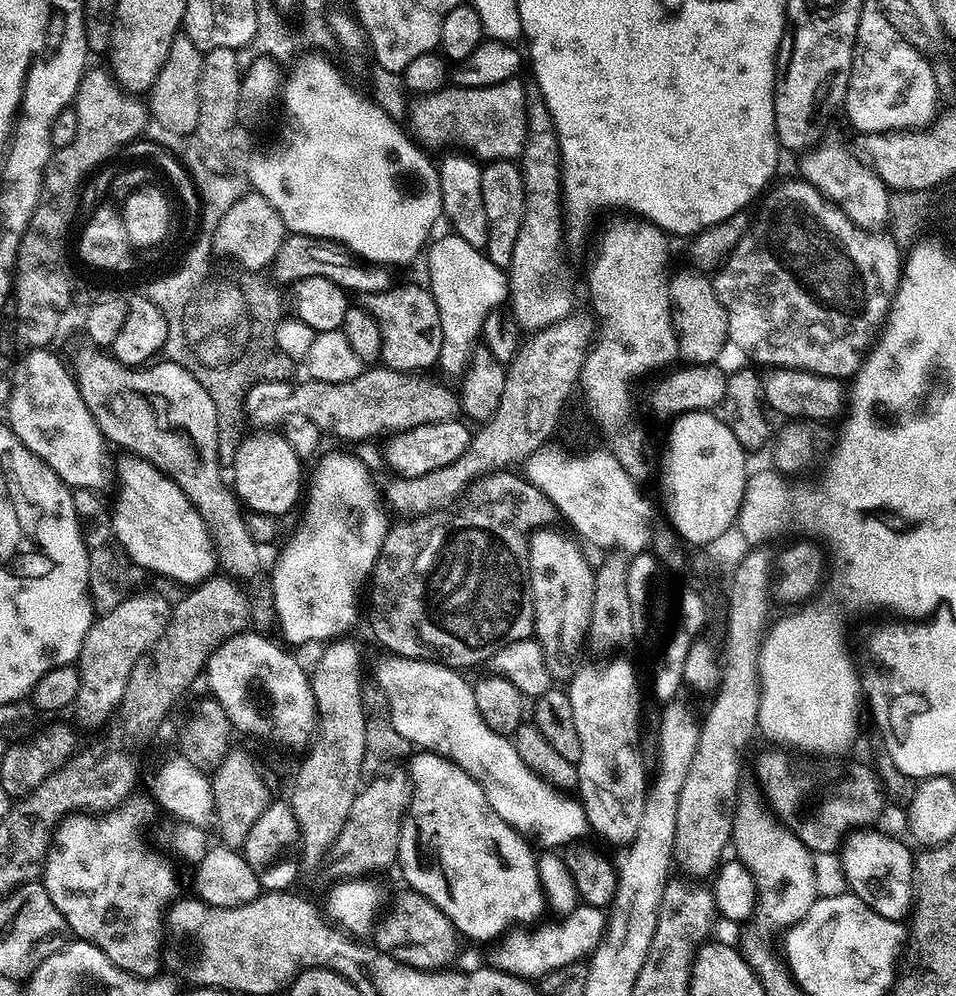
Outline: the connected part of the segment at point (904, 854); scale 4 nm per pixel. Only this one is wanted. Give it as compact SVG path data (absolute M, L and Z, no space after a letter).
M861 827L848 832L839 849L840 864L844 867L847 887L866 906L870 906L882 918L897 922L909 915L914 904L914 852L900 840L884 832L872 832L871 827Z

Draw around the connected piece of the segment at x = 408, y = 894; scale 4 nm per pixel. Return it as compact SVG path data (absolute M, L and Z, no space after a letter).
M404 890L390 908L391 904L374 929L375 947L399 964L416 968L419 972L447 969L451 965L448 963L456 956L458 941L457 930L450 918L446 918L446 914L442 914L434 902L411 890Z

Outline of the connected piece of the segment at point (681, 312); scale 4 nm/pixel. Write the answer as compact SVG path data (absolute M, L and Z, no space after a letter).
M682 270L671 275L668 297L671 300L672 322L679 339L679 357L688 364L715 363L729 341L728 315L717 296L715 283L698 270Z

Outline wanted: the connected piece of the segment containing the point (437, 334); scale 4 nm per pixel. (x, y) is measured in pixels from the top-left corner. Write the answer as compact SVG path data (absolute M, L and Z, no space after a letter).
M423 283L400 284L387 288L384 292L369 292L363 297L363 307L378 322L382 330L383 367L393 368L395 372L420 374L423 368L437 363L442 348L442 318L438 318L438 306Z

